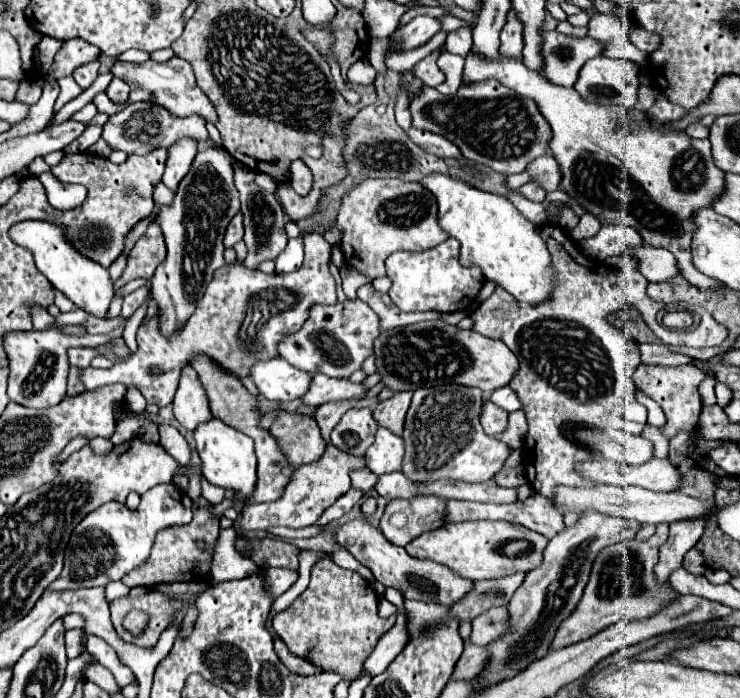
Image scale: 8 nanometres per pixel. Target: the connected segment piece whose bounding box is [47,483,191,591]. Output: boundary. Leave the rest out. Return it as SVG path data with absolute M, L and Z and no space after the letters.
M165 483L143 493L141 505L137 509L129 509L123 503L105 503L99 509L91 511L87 519L83 519L75 527L69 545L65 549L63 573L47 589L67 591L117 581L119 575L125 575L127 571L133 571L135 567L147 561L159 529L173 525L187 525L189 521L191 521L191 499L183 491L179 491L173 483Z

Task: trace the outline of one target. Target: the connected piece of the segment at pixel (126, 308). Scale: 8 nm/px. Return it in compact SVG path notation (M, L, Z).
M149 285L135 289L131 295L123 299L121 315L133 315L147 301L147 297L149 297Z

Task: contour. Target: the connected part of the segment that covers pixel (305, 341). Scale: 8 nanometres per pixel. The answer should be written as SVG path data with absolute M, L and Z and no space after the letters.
M347 299L335 305L315 305L309 319L297 333L277 343L277 353L297 369L307 373L325 373L329 377L349 377L361 369L361 363L373 353L373 341L381 333L379 315L361 299Z

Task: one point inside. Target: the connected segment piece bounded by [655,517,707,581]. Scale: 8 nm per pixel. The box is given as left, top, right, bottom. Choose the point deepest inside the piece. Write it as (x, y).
(684, 534)

